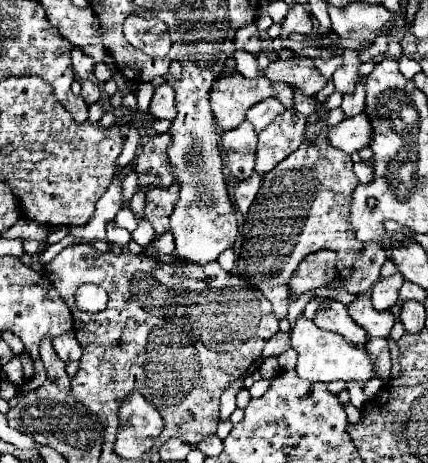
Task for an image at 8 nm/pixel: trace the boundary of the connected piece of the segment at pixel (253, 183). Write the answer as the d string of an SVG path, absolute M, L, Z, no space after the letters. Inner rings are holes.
M254 172L248 180L238 184L238 188L234 192L234 198L236 198L236 208L240 210L240 214L248 212L248 206L254 202L256 192L260 188L260 182L262 182L262 176L258 172Z

